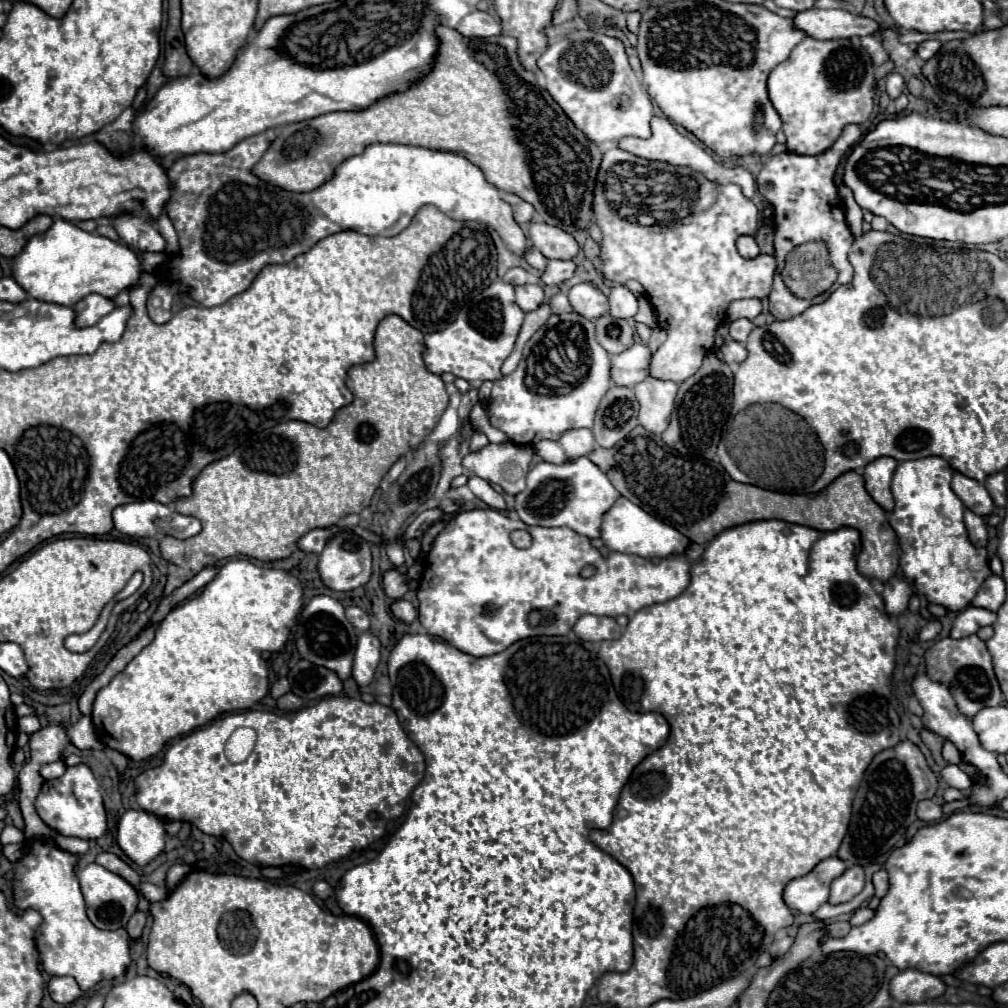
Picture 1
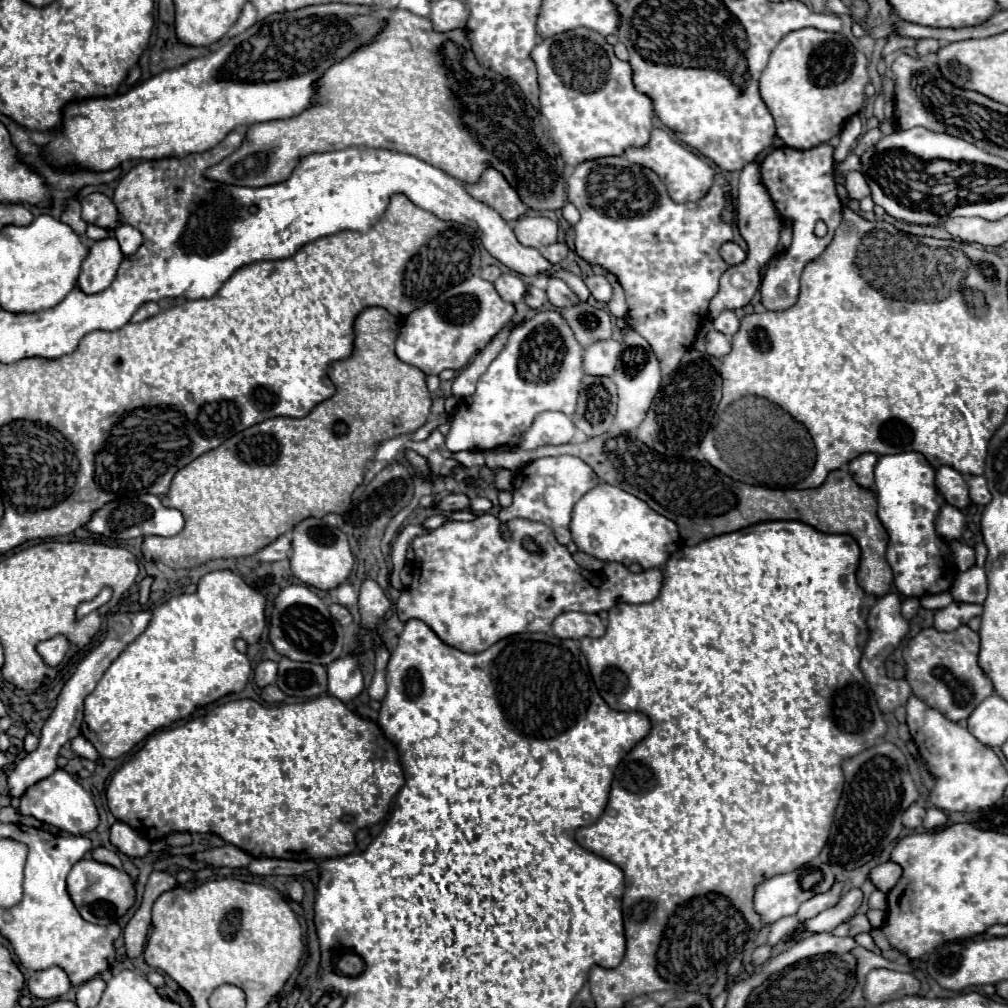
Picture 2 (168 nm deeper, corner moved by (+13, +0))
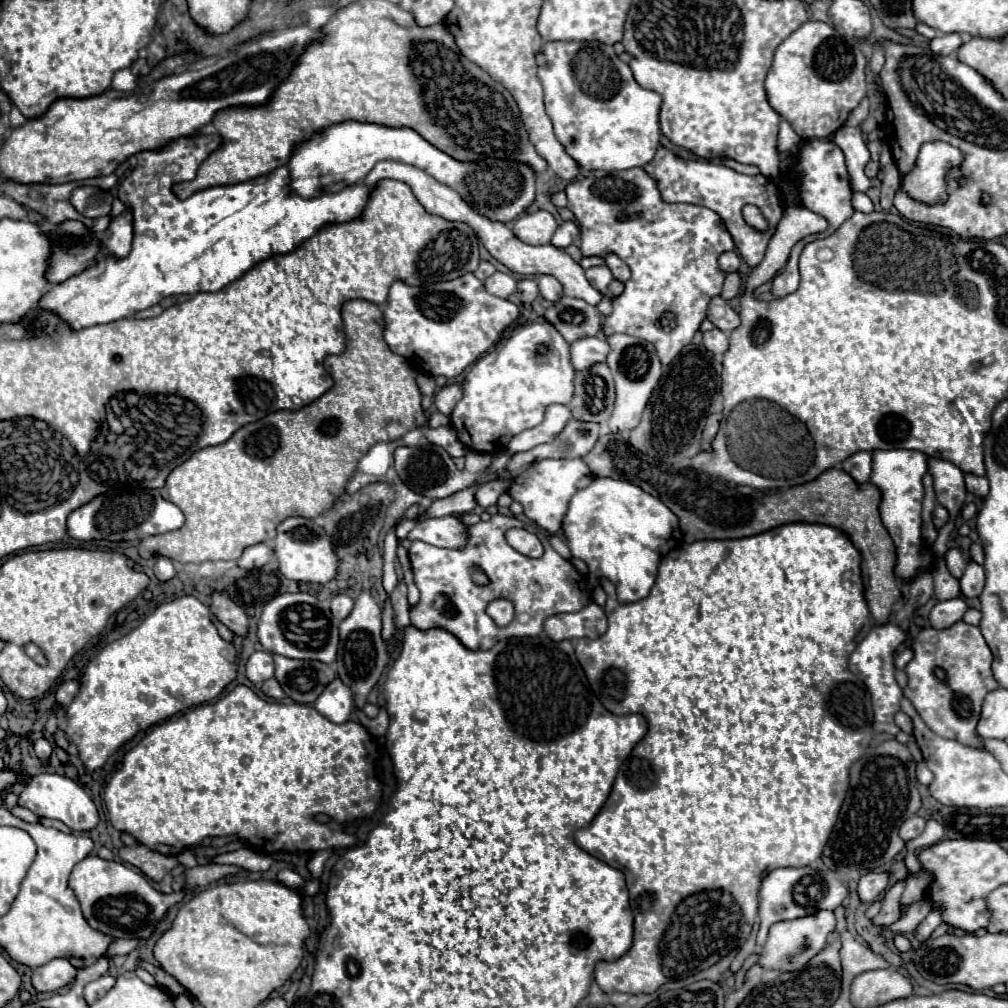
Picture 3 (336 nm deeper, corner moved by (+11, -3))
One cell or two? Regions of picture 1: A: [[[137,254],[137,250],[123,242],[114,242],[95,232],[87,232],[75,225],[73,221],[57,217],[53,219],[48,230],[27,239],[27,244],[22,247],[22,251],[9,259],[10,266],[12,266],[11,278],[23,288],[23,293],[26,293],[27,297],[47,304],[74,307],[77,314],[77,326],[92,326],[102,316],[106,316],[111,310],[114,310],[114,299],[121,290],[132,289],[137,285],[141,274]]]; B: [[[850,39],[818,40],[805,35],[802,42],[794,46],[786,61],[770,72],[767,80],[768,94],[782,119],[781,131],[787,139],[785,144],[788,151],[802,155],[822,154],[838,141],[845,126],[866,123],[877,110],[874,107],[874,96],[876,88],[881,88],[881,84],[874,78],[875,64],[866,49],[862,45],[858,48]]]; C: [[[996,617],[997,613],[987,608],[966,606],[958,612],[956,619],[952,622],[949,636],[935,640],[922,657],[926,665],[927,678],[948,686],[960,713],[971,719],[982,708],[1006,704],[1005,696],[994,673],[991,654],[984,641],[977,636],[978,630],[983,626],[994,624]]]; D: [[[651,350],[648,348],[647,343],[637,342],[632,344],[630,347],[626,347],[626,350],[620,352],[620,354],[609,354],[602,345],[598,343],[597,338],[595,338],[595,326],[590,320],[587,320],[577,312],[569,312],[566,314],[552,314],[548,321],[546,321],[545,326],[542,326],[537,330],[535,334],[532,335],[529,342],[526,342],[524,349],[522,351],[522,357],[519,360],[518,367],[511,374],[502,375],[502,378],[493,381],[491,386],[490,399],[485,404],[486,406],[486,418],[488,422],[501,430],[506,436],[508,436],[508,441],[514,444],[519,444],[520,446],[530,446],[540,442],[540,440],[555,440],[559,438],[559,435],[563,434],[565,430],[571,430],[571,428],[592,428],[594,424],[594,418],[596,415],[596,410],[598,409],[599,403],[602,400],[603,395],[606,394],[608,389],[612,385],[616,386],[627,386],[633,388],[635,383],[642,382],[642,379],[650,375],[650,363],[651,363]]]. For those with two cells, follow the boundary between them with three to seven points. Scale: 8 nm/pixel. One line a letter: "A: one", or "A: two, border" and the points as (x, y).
A: two, border (113, 299), (106, 294), (92, 292), (87, 293), (73, 306)
B: one
C: two, border (976, 634), (971, 633), (958, 638), (949, 636)
D: two, border (611, 355), (609, 359), (609, 378), (613, 384)

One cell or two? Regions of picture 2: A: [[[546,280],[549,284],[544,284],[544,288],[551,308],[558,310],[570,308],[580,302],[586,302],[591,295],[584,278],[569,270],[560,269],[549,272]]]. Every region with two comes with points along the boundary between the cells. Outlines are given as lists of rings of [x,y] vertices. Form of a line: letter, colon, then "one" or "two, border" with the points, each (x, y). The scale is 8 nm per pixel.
A: two, border (547, 276), (561, 279), (582, 301)

